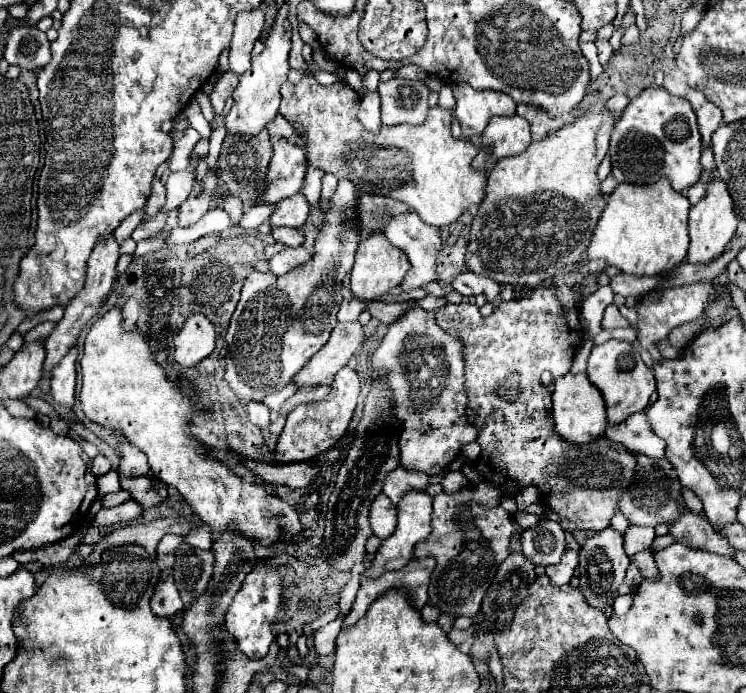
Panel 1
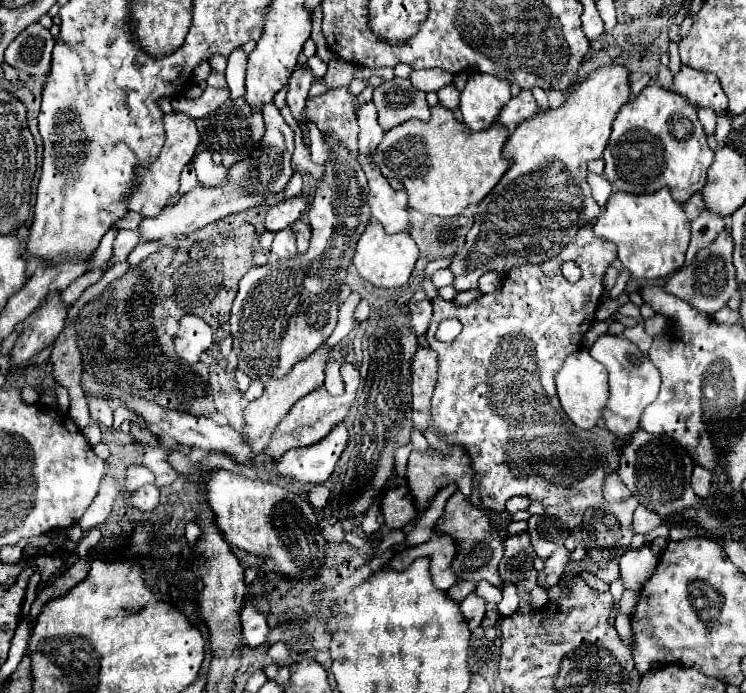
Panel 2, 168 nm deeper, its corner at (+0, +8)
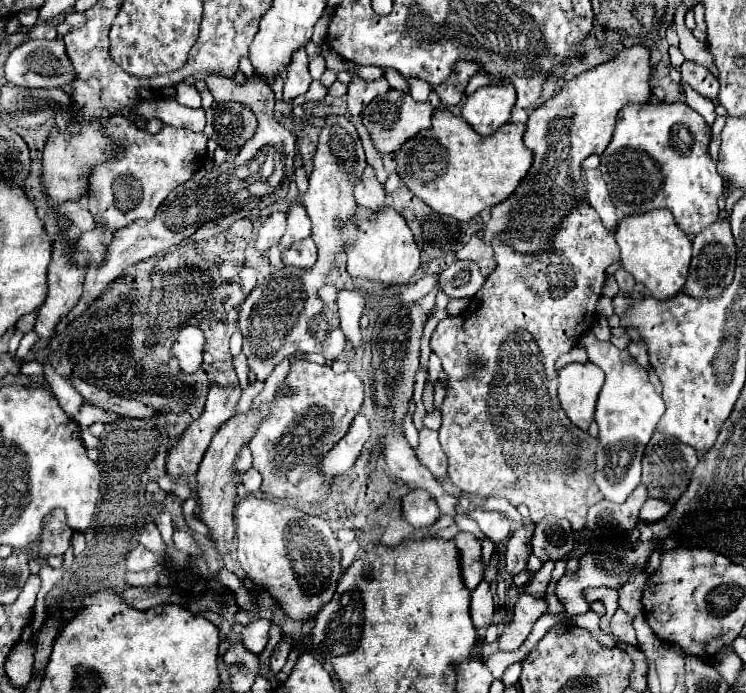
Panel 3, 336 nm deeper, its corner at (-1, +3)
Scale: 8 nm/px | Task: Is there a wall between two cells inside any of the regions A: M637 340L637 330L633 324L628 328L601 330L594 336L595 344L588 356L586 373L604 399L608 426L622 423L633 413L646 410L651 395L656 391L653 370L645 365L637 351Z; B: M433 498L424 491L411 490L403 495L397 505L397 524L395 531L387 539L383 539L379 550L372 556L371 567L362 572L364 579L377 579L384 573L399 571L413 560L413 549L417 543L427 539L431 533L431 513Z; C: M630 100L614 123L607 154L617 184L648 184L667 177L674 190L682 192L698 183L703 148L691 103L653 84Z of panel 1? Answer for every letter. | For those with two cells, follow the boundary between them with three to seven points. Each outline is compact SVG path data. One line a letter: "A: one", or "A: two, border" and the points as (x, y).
A: two, border (595, 343), (604, 342), (608, 338), (619, 338), (636, 343)
B: one
C: one

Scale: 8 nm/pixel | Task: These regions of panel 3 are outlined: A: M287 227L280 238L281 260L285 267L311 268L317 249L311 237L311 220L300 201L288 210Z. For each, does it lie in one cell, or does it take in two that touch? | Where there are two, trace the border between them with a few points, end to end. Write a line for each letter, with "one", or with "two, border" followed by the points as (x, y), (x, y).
A: two, border (310, 236), (307, 235), (289, 247), (280, 249)

